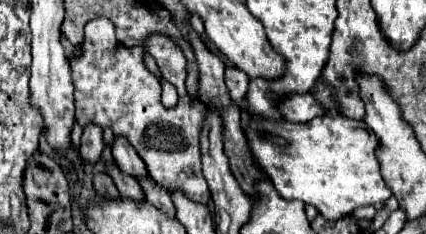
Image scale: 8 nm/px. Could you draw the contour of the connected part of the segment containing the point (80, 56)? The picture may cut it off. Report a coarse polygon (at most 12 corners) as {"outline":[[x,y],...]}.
{"outline":[[107,17],[71,53],[77,123],[111,129],[167,191],[209,203],[201,171],[207,107],[185,89],[165,35],[149,53]]}

